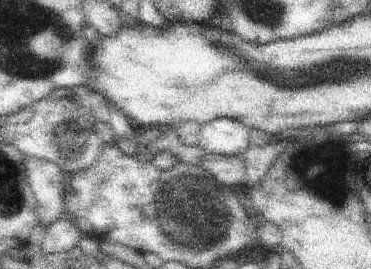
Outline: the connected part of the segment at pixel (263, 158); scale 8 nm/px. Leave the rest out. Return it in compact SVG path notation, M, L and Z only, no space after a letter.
M251 143L243 154L245 162L245 184L257 185L261 178L272 168L278 152L272 143L268 145L255 145Z

